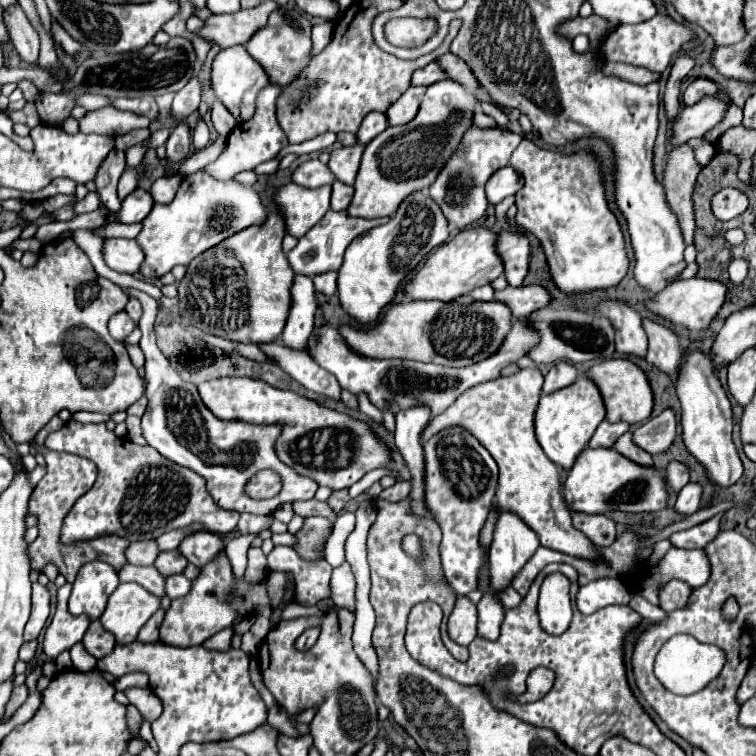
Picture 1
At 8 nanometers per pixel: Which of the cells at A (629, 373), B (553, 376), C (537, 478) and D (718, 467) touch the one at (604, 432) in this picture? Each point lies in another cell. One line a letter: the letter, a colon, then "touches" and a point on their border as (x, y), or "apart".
A: touches (619, 421)
B: apart
C: apart
D: apart

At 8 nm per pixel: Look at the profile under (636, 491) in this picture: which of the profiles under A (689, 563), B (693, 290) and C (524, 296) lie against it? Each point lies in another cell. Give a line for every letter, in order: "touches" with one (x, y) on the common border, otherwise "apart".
A: apart
B: apart
C: apart

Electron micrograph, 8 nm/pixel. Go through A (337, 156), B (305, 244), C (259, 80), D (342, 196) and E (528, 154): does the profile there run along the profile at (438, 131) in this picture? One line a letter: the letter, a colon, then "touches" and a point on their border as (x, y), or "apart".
A: touches (359, 164)
B: touches (364, 217)
C: apart
D: touches (351, 198)
E: apart

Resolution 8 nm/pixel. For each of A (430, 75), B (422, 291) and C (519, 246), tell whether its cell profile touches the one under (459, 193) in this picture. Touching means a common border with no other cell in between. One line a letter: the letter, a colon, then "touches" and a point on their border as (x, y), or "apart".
A: apart
B: touches (465, 227)
C: apart

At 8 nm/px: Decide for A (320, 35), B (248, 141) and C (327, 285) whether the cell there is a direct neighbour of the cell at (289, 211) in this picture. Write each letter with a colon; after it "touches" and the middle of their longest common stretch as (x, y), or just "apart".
A: apart
B: apart
C: apart

